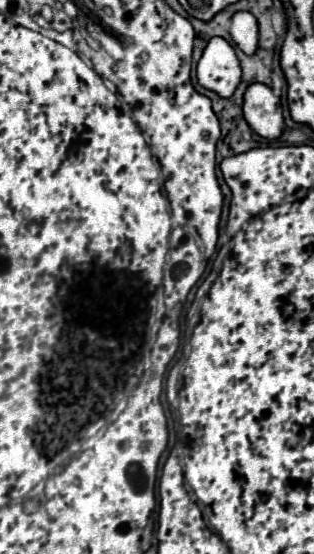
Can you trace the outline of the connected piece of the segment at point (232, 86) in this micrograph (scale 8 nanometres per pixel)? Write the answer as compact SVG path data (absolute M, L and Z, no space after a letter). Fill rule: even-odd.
M213 37L207 43L197 63L197 81L201 87L217 93L223 99L233 97L241 83L241 65L233 47L225 39Z

